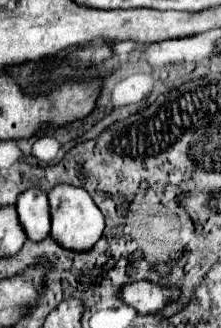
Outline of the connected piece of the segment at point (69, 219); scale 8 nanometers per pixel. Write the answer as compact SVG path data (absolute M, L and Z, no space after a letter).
M59 183L49 191L51 199L51 235L55 237L57 243L61 243L65 249L71 251L89 251L93 247L95 241L99 241L105 221L103 215L99 211L99 207L95 205L95 201L91 199L91 195L83 189L83 187L73 187L67 183Z

